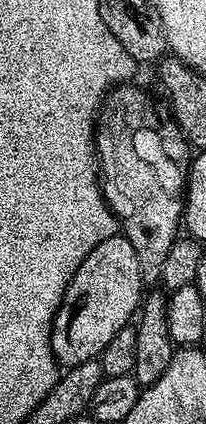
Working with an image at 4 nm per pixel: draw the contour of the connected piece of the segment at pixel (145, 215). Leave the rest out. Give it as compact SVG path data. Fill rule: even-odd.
M133 84L118 85L106 97L99 111L99 121L95 126L95 153L99 159L99 181L105 205L116 214L120 233L131 240L131 248L135 248L135 256L139 256L142 283L153 288L161 282L164 261L173 242L179 238L177 229L180 231L183 226L187 162L181 158L173 158L170 162L161 159L161 149L165 146L161 134L143 135L137 142L138 162L129 158L133 150L124 142L121 117L141 122L148 110L148 100Z

